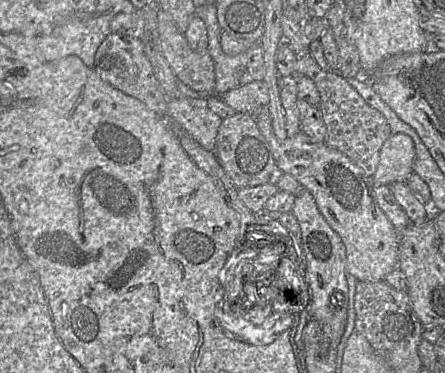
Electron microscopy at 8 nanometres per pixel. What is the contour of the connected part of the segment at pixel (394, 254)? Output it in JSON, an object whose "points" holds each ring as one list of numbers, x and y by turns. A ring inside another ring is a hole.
{"points":[[267,106,262,108,255,121,271,146,279,169,284,174,293,176,305,190,310,192,326,222,341,238,346,248,347,275,355,277,358,282,384,281,389,273,398,268,399,233,380,209,374,198,372,193,372,177,364,176,361,168,354,164,344,153,326,145,324,142,313,143,302,131,291,138,280,141,274,133]]}

